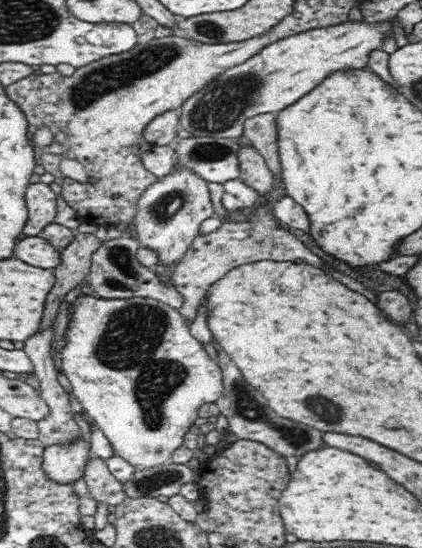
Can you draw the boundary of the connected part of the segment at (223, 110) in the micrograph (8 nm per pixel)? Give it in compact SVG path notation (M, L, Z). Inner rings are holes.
M394 17L378 19L378 21L348 20L344 23L336 23L336 25L308 29L308 31L276 40L260 49L259 53L253 55L248 61L220 73L216 79L212 79L210 83L184 101L181 106L182 114L179 117L180 129L189 131L196 137L238 138L242 136L246 119L263 113L282 111L285 107L296 103L300 97L304 97L304 93L310 93L324 77L336 71L366 69L370 54L381 49L384 40L393 36L393 28L396 24L400 25Z

